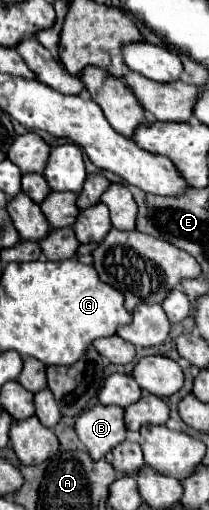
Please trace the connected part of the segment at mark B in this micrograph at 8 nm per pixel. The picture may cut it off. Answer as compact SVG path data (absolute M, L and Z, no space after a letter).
M97 404L85 410L75 420L75 434L93 460L103 458L125 440L127 430L123 426L123 408Z

